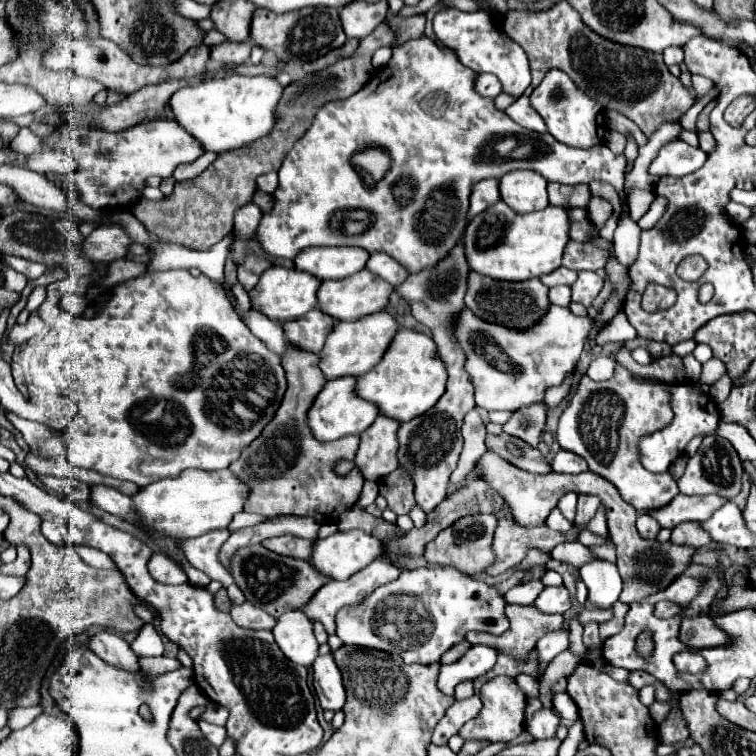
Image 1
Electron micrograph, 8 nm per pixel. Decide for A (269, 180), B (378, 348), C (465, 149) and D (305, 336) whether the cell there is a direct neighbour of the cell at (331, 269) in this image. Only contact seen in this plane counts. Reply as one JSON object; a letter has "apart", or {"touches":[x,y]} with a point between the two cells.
{"A":"apart","B":"apart","C":{"touches":[332,245]},"D":"apart"}

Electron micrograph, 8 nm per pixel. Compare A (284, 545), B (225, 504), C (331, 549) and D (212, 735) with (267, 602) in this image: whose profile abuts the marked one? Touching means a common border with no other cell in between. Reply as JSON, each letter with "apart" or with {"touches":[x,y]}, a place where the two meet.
{"A":{"touches":[283,555]},"B":"apart","C":{"touches":[318,571]},"D":"apart"}

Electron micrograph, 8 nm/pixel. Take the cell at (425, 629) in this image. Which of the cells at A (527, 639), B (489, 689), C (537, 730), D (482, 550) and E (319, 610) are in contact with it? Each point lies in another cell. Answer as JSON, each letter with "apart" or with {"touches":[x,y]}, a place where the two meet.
{"A":{"touches":[493,634]},"B":"apart","C":"apart","D":{"touches":[452,565]},"E":{"touches":[364,598]}}

